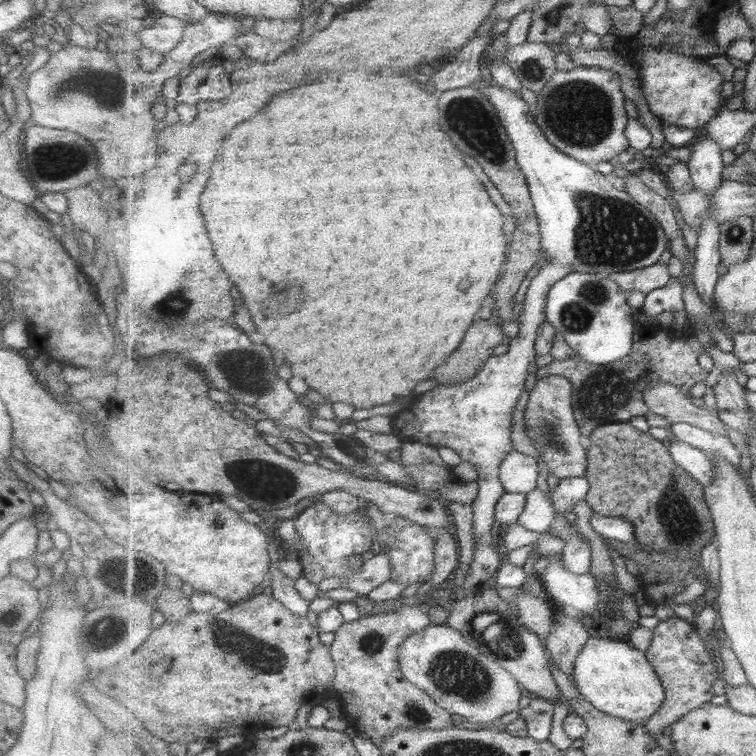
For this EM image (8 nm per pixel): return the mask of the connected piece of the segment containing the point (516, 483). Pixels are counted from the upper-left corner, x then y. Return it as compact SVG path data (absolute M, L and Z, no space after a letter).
M511 449L500 469L500 480L506 492L527 494L537 488L537 478L539 478L537 460L533 456Z

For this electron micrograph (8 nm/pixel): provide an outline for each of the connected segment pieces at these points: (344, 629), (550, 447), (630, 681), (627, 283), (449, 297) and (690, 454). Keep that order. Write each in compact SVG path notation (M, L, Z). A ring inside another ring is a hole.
M403 592L401 606L389 606L388 613L372 614L346 622L337 632L335 642L330 646L336 664L333 689L345 701L345 712L351 716L351 726L364 732L380 749L387 738L399 728L444 729L459 724L451 715L433 700L429 693L412 684L399 668L399 650L403 642L431 625L429 615L410 603L411 592Z
M547 375L536 381L524 410L526 436L542 454L549 474L563 480L570 477L586 477L588 449L581 446L583 434L573 407L573 383L561 375Z
M589 638L575 658L573 679L579 691L601 712L644 724L666 698L665 687L646 653L633 647L627 638Z
M665 259L653 266L633 270L633 272L613 273L609 276L627 293L641 291L649 294L651 290L667 286L667 282L673 278L669 272L669 264Z
M371 66L371 72L357 70L357 72L345 72L345 76L330 76L330 88L329 84L313 84L313 86L289 90L285 94L275 96L273 102L257 118L253 118L251 122L239 124L229 134L229 138L225 142L245 142L247 146L243 146L243 150L239 154L237 154L237 150L231 150L227 154L227 160L225 160L225 156L221 156L223 160L219 160L215 164L213 180L209 180L209 184L205 188L205 196L201 198L201 212L205 216L209 236L215 244L217 260L221 260L221 268L225 268L227 276L231 272L229 280L237 287L238 292L244 299L245 292L241 292L241 284L237 284L237 278L253 278L257 274L263 276L263 270L265 270L265 276L269 272L269 280L275 282L275 284L303 286L303 292L299 294L303 298L299 298L297 316L295 316L295 304L287 304L287 306L283 304L283 314L287 314L285 320L283 318L281 320L273 318L275 322L269 322L271 316L281 314L279 306L273 308L269 304L265 308L265 304L261 304L259 314L267 316L265 326L267 324L271 326L269 328L271 334L269 334L265 344L269 344L273 350L283 350L287 362L291 364L291 368L295 372L295 376L301 376L303 380L307 380L309 386L313 390L321 392L320 395L327 402L349 404L355 410L371 409L397 402L399 398L414 392L413 388L419 382L429 380L433 376L433 372L437 370L437 366L443 366L451 358L453 350L457 350L461 346L461 342L467 336L467 330L473 326L475 316L479 314L479 310L483 306L483 300L491 294L493 286L497 284L501 268L503 268L503 264L506 264L505 260L508 260L509 252L509 248L507 248L509 238L503 232L503 226L505 226L504 214L493 204L493 200L491 200L489 192L485 190L483 182L465 164L463 152L449 140L451 136L445 134L441 122L439 122L441 120L441 114L439 114L440 93L435 91L435 96L433 96L427 90L419 88L419 84L415 80L407 78L407 76L393 78L391 70L373 72L373 68L375 66ZM301 142L309 142L309 146L315 148L315 154L309 154L309 146L301 144ZM331 326L339 326L339 330L359 330L359 326L367 326L371 330L379 328L381 332L391 332L393 330L395 334L393 336L329 336ZM299 334L301 334L301 346L303 348L313 346L315 350L327 350L327 358L325 358L325 352L301 352L297 348L297 336Z
M669 439L669 451L678 466L687 470L704 487L715 479L715 466L711 456L695 446Z

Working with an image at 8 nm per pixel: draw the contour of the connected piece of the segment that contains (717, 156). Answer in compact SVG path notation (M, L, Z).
M704 132L691 144L691 160L688 162L691 178L696 190L713 197L723 184L723 170L726 164L723 158L723 148Z

